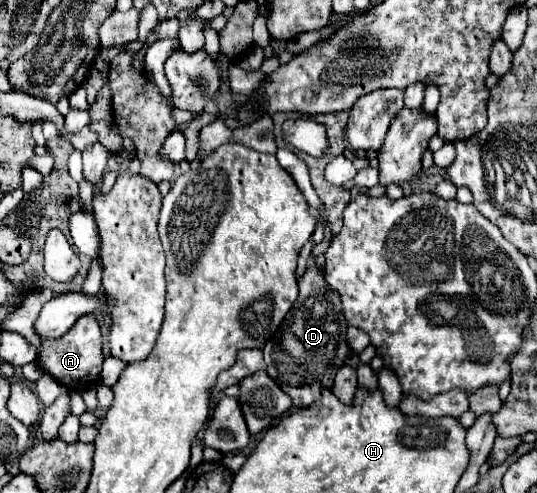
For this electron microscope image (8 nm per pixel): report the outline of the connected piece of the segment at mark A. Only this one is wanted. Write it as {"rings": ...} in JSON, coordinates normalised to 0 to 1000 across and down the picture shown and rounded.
{"rings":[[[175,637],[149,641],[142,657],[108,690],[78,690],[78,718],[71,726],[74,742],[97,759],[115,783],[123,783],[134,795],[160,791],[168,779],[186,771],[190,755],[190,690],[186,690],[186,665],[175,645]]]}

